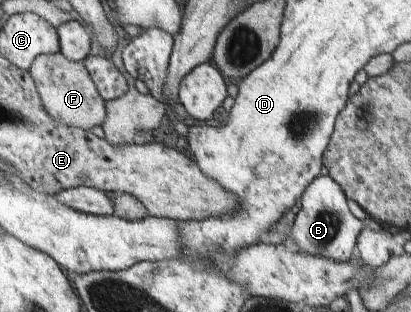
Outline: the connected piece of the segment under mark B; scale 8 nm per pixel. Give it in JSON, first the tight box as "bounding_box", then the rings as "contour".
{"bounding_box":[291,175,363,261],"contour":[[[321,175],[313,179],[308,190],[300,198],[302,207],[296,215],[291,235],[299,251],[310,255],[319,255],[336,261],[346,261],[355,246],[355,238],[359,238],[363,230],[363,222],[359,222],[347,208],[343,189],[329,175]]]}

